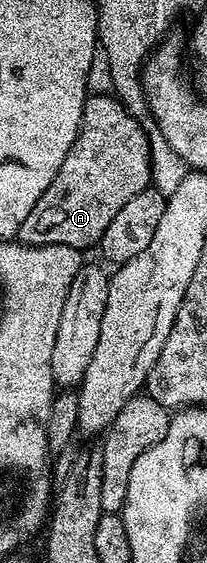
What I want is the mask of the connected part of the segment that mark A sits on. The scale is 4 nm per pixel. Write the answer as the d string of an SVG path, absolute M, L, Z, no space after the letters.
M91 95L82 111L82 128L72 142L56 178L40 194L40 202L32 206L32 214L24 218L18 228L17 239L32 246L63 244L79 250L86 250L89 244L97 245L104 230L120 214L120 210L131 198L136 198L145 188L151 187L150 179L150 143L140 121L128 114L126 107L113 95Z

